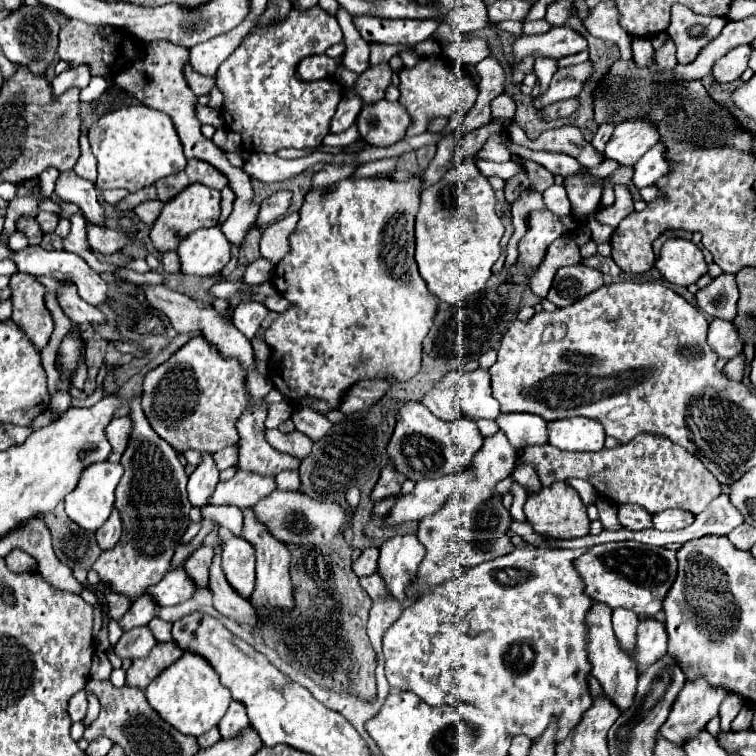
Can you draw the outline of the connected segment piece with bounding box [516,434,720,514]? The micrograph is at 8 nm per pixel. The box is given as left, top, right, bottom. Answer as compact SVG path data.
M636 436L630 444L618 444L616 448L602 448L598 452L564 452L550 444L534 446L518 452L516 464L528 462L538 470L542 486L550 486L558 480L582 478L590 482L600 496L614 500L616 504L638 504L650 514L666 508L690 510L700 514L718 494L718 480L706 470L702 460L682 450L666 436Z

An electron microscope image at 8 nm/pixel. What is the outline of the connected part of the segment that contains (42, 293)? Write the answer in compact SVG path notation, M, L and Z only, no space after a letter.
M16 272L10 278L10 290L12 290L12 320L18 324L18 328L26 334L28 340L36 348L44 348L50 340L50 334L54 330L54 322L50 316L50 310L46 308L46 286L36 280L32 274Z

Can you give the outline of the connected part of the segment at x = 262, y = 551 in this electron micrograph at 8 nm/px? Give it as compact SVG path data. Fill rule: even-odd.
M246 506L240 508L244 514L244 530L242 536L256 548L256 588L252 592L252 602L258 608L258 612L268 612L272 608L282 608L282 610L290 610L294 606L294 598L292 598L292 582L288 576L288 568L290 568L290 552L286 548L286 544L282 544L278 538L270 536L270 530L258 520L254 518L254 508Z

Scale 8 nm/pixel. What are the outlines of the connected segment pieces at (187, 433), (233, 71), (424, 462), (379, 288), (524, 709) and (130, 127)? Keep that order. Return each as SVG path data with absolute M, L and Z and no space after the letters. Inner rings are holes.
M194 336L170 360L144 376L142 410L160 438L174 450L206 450L210 454L238 442L238 416L250 406L246 370L234 358L224 358L206 338Z
M318 4L306 10L290 8L290 16L278 24L266 24L248 34L242 44L220 64L218 90L224 94L222 116L228 130L242 136L246 152L274 154L280 148L314 148L330 134L330 120L344 94L334 78L306 82L298 74L298 64L306 56L324 54L326 48L342 42L336 16Z
M406 400L398 412L394 436L388 444L388 456L392 458L398 472L416 482L422 478L438 478L464 470L480 446L482 434L476 426L476 420L458 418L454 422L444 422L436 418L422 402Z
M374 176L374 178L366 178L366 180L346 178L346 180L340 180L338 184L334 184L332 188L310 188L310 192L304 196L304 204L298 212L300 220L298 220L294 232L290 234L290 252L286 254L286 258L282 258L276 264L276 270L274 270L274 284L276 284L278 292L294 304L294 310L280 314L278 320L266 332L266 340L272 348L268 376L270 376L272 384L280 392L284 392L284 396L288 398L290 404L298 402L304 396L320 398L318 402L312 404L312 408L318 410L320 414L324 414L328 410L338 408L338 402L340 402L342 394L346 392L346 388L350 388L358 380L364 380L364 378L372 380L372 378L380 378L380 376L386 376L392 380L408 380L420 370L422 340L432 326L436 306L438 306L438 300L428 292L426 282L420 278L416 260L414 260L414 216L418 212L420 194L422 194L422 178L420 176L412 176L404 182L398 182L388 176Z
M534 548L534 550L514 550L506 556L482 562L474 568L466 568L462 576L446 580L444 584L435 586L432 591L415 603L407 606L397 621L384 632L382 638L382 646L384 646L384 658L386 658L386 678L390 682L390 686L398 686L402 690L414 692L418 694L424 702L432 704L432 706L458 706L458 704L474 704L484 712L490 712L496 718L502 718L506 724L506 730L510 732L510 736L516 734L526 734L532 740L536 740L548 726L550 716L558 714L560 716L560 732L556 736L556 742L562 742L568 732L580 722L582 714L592 706L592 696L586 684L586 676L590 674L590 662L586 656L586 626L584 626L584 616L592 604L592 600L584 594L582 588L582 580L578 576L578 572L572 566L572 560L576 556L580 556L580 552L584 554L588 548L584 550L554 550L554 548Z
M120 104L114 106L112 112L104 112L88 130L88 140L92 146L92 152L98 160L98 180L96 186L100 190L114 190L114 188L126 188L130 192L136 192L144 186L154 184L156 180L180 172L186 166L186 156L182 152L182 144L178 140L174 122L164 114L144 104Z

